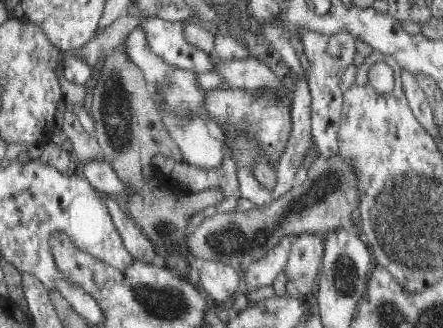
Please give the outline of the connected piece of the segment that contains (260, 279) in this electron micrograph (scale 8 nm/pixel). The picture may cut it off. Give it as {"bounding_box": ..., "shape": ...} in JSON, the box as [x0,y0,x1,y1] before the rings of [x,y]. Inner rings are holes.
{"bounding_box":[244,235,295,302],"shape":[[[285,235],[267,255],[264,255],[262,261],[257,260],[249,265],[244,282],[247,284],[245,294],[250,302],[253,301],[253,295],[257,290],[271,286],[279,273],[284,271],[295,237],[295,235]]]}

